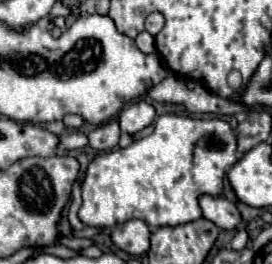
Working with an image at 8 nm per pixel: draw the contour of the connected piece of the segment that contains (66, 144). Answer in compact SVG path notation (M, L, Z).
M70 133L70 135L64 135L62 139L60 139L60 151L68 151L68 149L80 149L80 147L84 147L88 143L88 139L86 139L86 135L82 135L82 133Z

